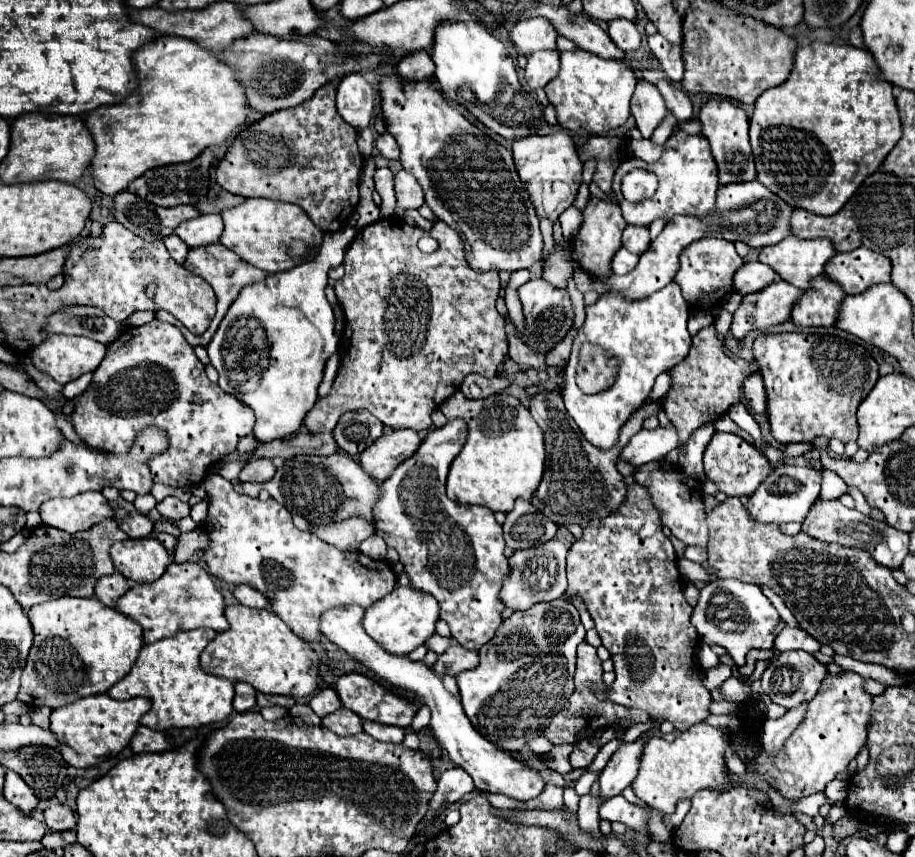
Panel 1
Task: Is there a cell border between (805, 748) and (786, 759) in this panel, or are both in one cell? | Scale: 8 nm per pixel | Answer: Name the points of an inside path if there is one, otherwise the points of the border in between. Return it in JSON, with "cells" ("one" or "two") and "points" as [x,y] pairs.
{"cells":"one","points":[[787,763]]}

